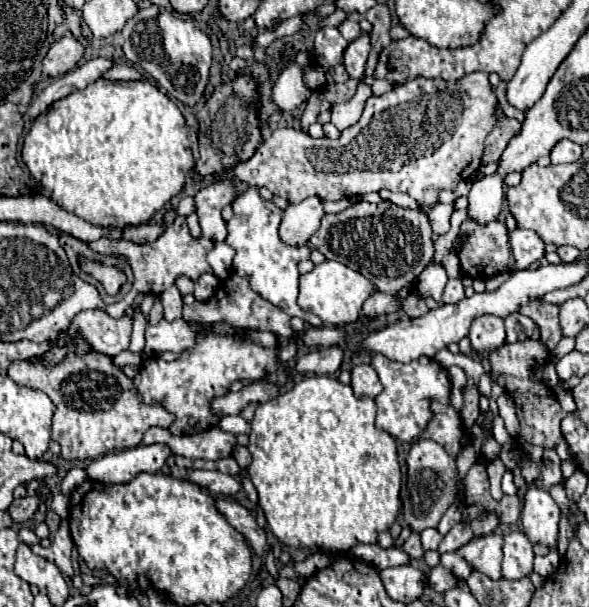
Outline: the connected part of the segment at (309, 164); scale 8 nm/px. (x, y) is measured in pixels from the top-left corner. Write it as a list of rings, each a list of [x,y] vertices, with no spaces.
[[[472,72],[460,80],[416,78],[382,96],[370,96],[360,120],[342,130],[338,140],[330,140],[326,136],[316,140],[308,132],[296,128],[272,132],[248,162],[242,162],[232,170],[232,176],[250,186],[264,186],[274,196],[286,198],[290,204],[298,204],[310,196],[336,202],[386,188],[390,192],[412,196],[420,204],[422,212],[430,212],[438,204],[438,194],[442,190],[454,190],[460,180],[468,180],[480,168],[484,140],[494,128],[494,108],[496,94],[486,72]]]

